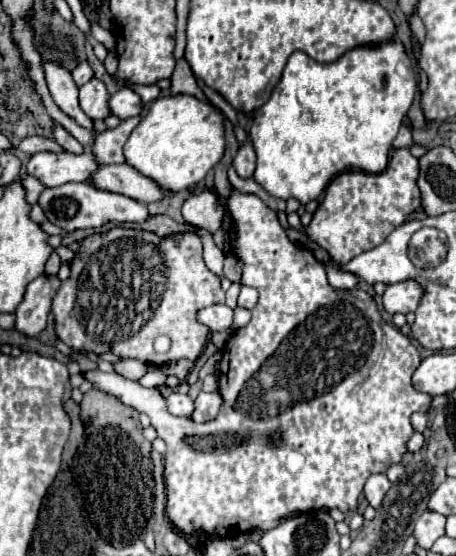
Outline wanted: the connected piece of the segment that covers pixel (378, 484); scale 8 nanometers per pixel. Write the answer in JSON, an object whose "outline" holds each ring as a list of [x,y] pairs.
{"outline":[[[378,473],[378,475],[368,477],[368,481],[366,481],[366,485],[364,485],[364,495],[366,495],[368,503],[370,503],[374,509],[378,509],[388,489],[390,489],[388,477],[382,475],[382,473]]]}

